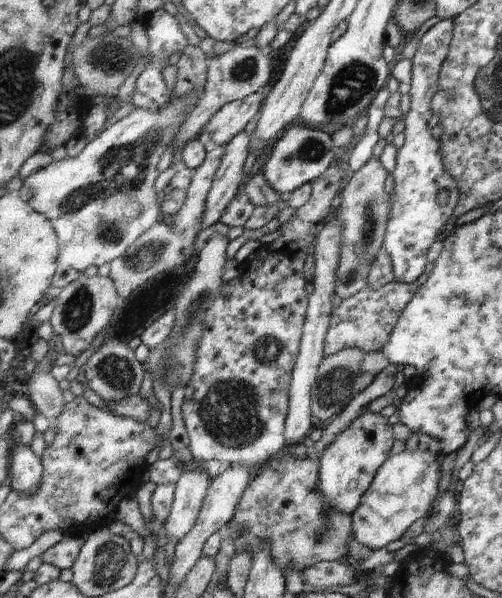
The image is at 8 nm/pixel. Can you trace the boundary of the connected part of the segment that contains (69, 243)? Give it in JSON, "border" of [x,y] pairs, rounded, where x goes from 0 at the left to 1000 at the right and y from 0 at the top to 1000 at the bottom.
{"border":[[[384,152],[369,166],[349,162],[329,186],[269,182],[261,192],[209,216],[189,236],[177,236],[149,266],[129,263],[125,269],[62,289],[46,303],[42,329],[102,366],[122,396],[114,460],[82,510],[114,503],[133,477],[165,463],[169,450],[209,440],[221,443],[221,436],[245,430],[285,390],[321,370],[325,346],[313,343],[309,323],[317,276],[353,232],[361,209],[369,209],[396,179],[392,162],[396,152]]]}

